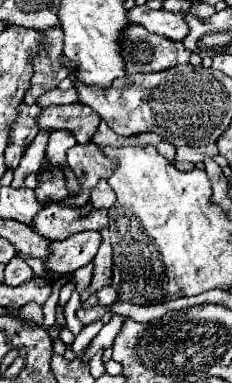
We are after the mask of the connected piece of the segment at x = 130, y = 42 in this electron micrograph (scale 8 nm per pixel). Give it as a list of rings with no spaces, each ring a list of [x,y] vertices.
[[[129,23],[129,27],[125,29],[123,39],[121,39],[121,47],[123,47],[123,57],[127,61],[127,75],[165,71],[165,69],[171,69],[175,65],[189,61],[189,51],[183,47],[183,43],[169,41],[157,33],[149,33],[145,27],[135,25],[135,23]]]

